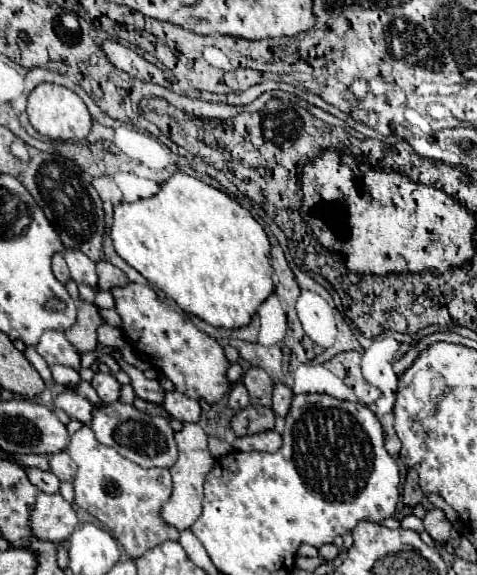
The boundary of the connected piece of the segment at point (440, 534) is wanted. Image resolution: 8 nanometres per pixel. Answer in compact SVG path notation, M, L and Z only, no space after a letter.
M431 508L427 512L427 516L423 518L423 524L425 524L425 530L429 532L429 536L439 542L439 544L445 544L449 540L449 532L451 532L451 524L449 520L445 518L445 514L439 510L439 508Z

